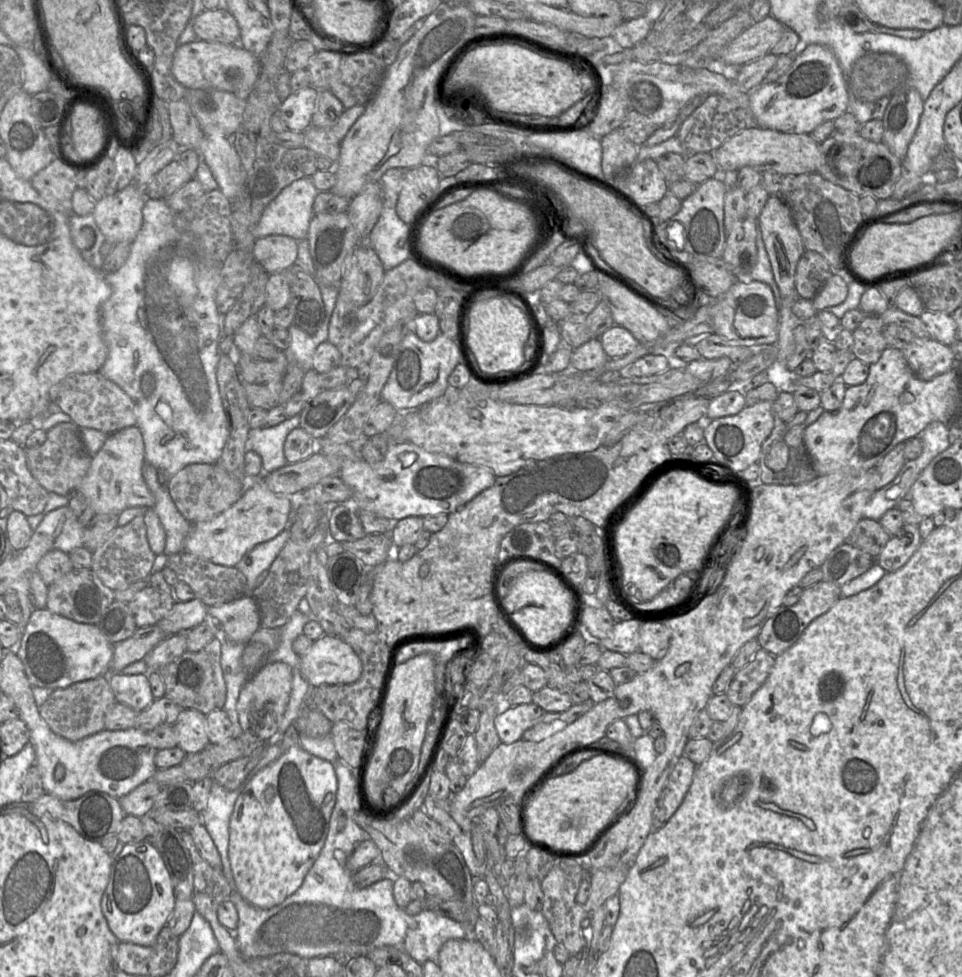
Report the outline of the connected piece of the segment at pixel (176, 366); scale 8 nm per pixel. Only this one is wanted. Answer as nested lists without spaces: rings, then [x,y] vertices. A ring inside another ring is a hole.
[[[146,198],[143,207],[143,223],[134,241],[131,243],[130,253],[125,263],[115,272],[106,273],[105,280],[110,285],[112,293],[100,308],[100,320],[103,338],[108,349],[107,358],[99,372],[115,382],[134,401],[137,426],[140,428],[145,451],[145,463],[149,463],[160,472],[169,477],[176,474],[189,464],[193,463],[216,463],[222,454],[223,448],[229,436],[229,422],[225,413],[217,382],[217,365],[220,357],[219,343],[223,334],[223,316],[216,306],[216,291],[221,282],[222,264],[201,264],[196,273],[193,271],[190,260],[185,256],[186,244],[181,233],[174,224],[175,214],[165,199]],[[160,400],[166,401],[172,411],[170,417],[162,417],[156,411],[156,405]]]

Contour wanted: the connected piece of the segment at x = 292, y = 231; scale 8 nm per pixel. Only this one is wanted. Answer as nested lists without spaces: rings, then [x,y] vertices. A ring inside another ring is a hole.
[[[303,177],[286,186],[266,206],[259,222],[253,229],[256,239],[268,235],[286,235],[298,240],[298,252],[296,263],[301,265],[308,273],[314,276],[315,267],[309,250],[307,240],[308,229],[313,217],[313,203],[319,191],[314,186],[311,177]]]

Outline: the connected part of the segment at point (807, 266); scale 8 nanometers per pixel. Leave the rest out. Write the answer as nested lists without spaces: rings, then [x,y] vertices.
[[[805,250],[796,267],[795,287],[798,296],[812,300],[832,275],[822,255]]]

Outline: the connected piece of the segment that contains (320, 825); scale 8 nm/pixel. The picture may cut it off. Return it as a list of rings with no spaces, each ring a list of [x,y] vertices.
[[[294,746],[286,750],[274,763],[260,770],[245,784],[242,793],[235,802],[230,817],[228,856],[236,889],[246,902],[261,909],[270,909],[281,904],[301,886],[307,872],[313,865],[324,845],[328,834],[330,817],[336,803],[336,793],[337,778],[334,765],[329,761],[310,754],[300,746]]]

